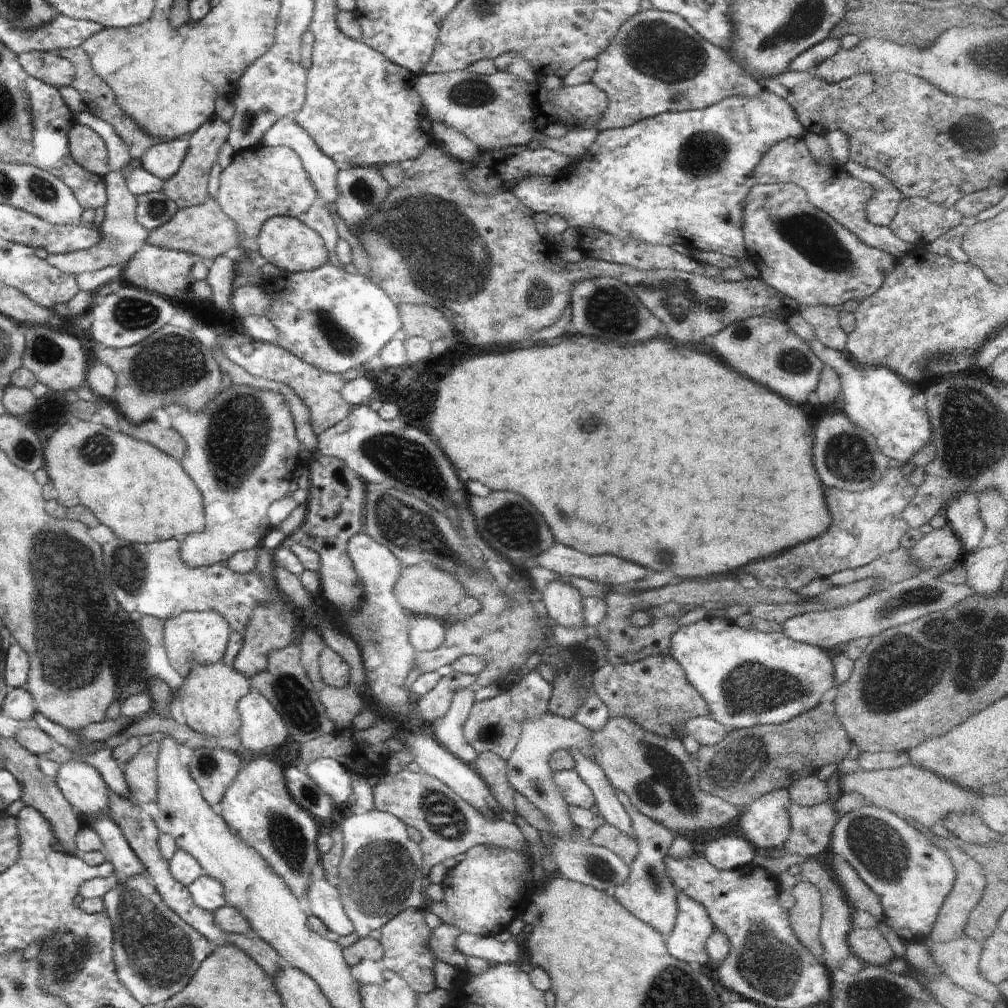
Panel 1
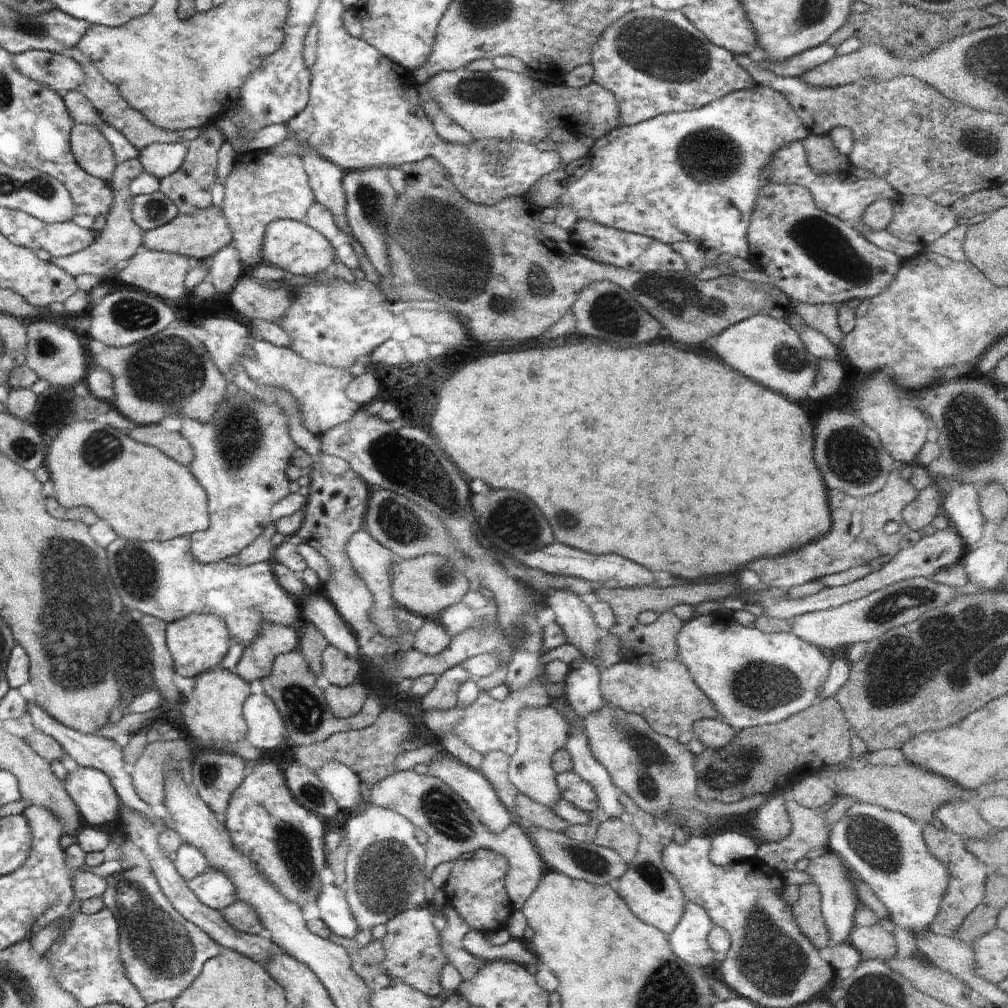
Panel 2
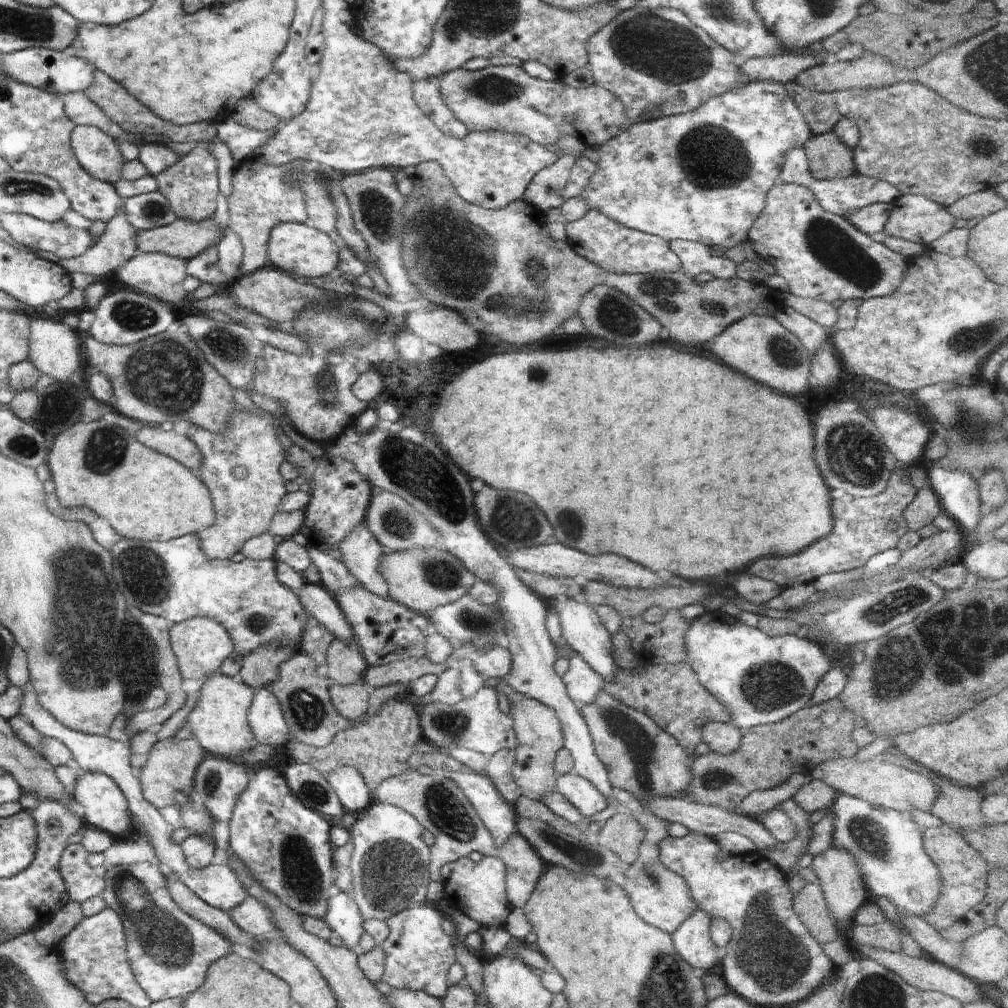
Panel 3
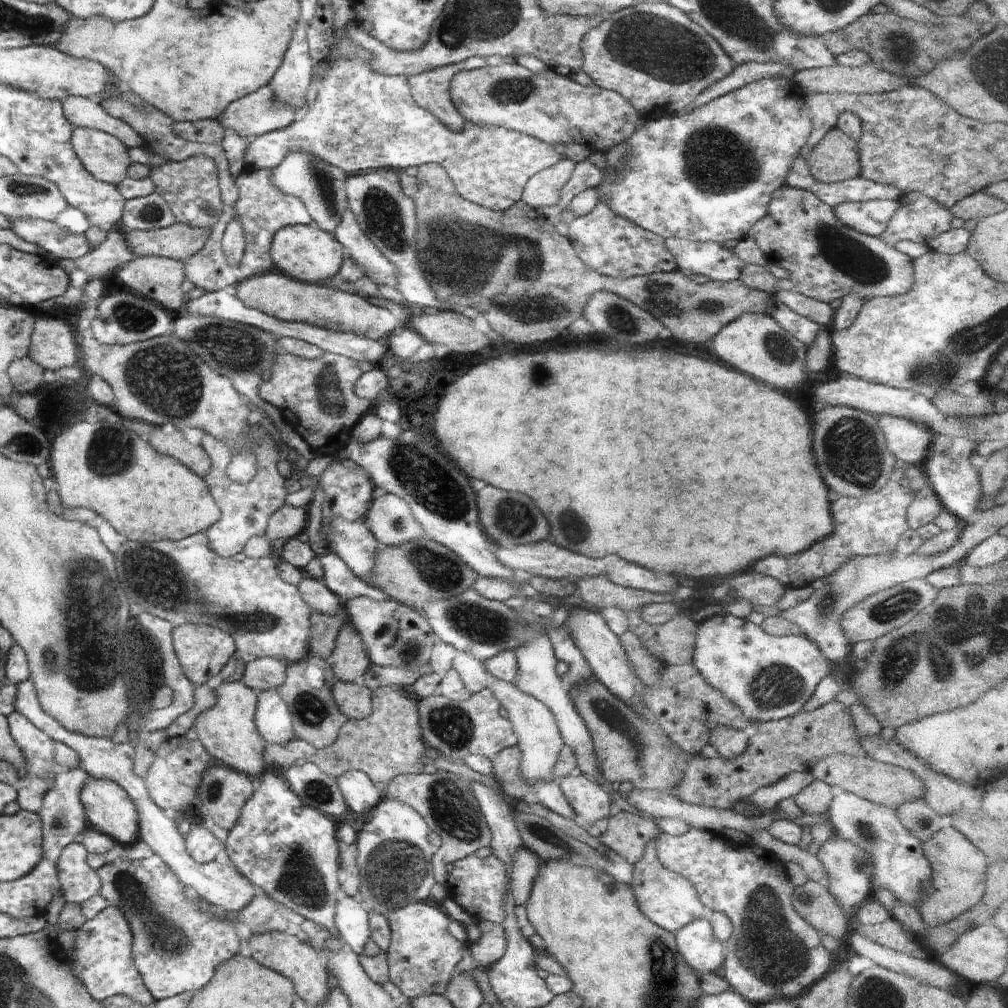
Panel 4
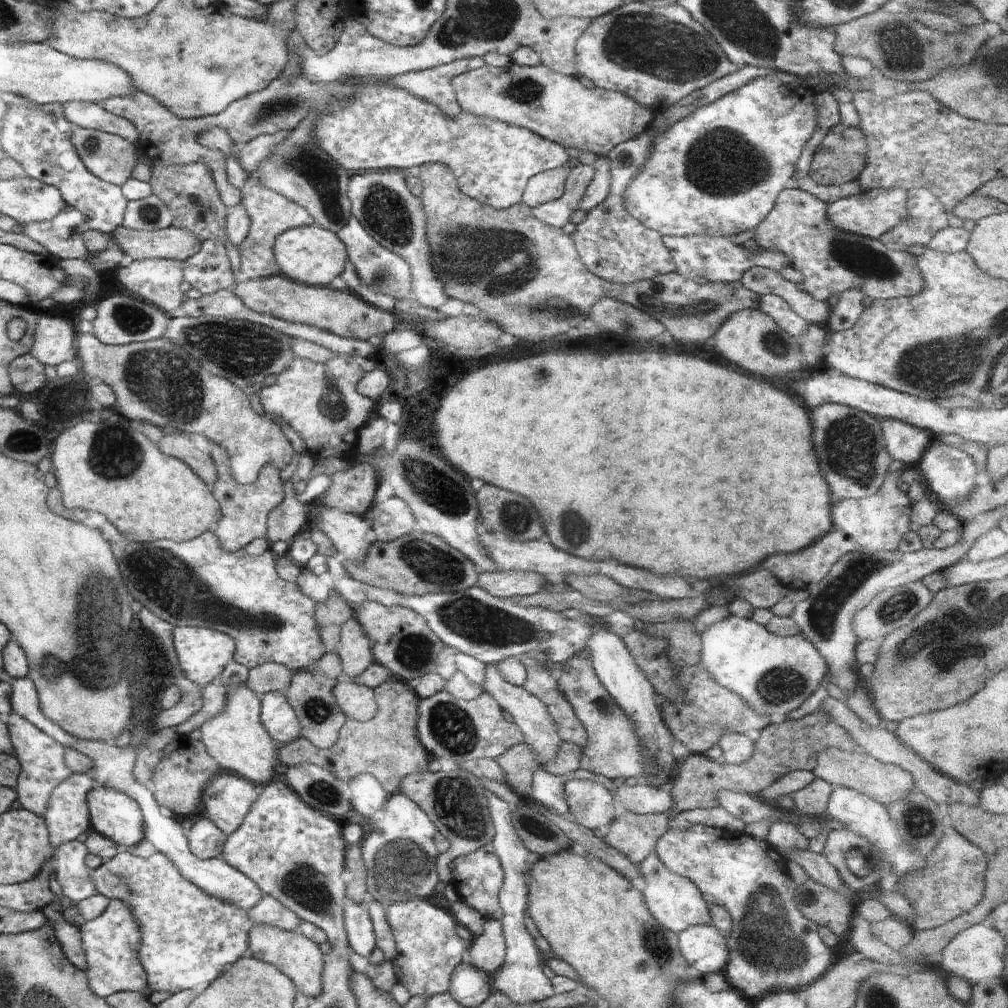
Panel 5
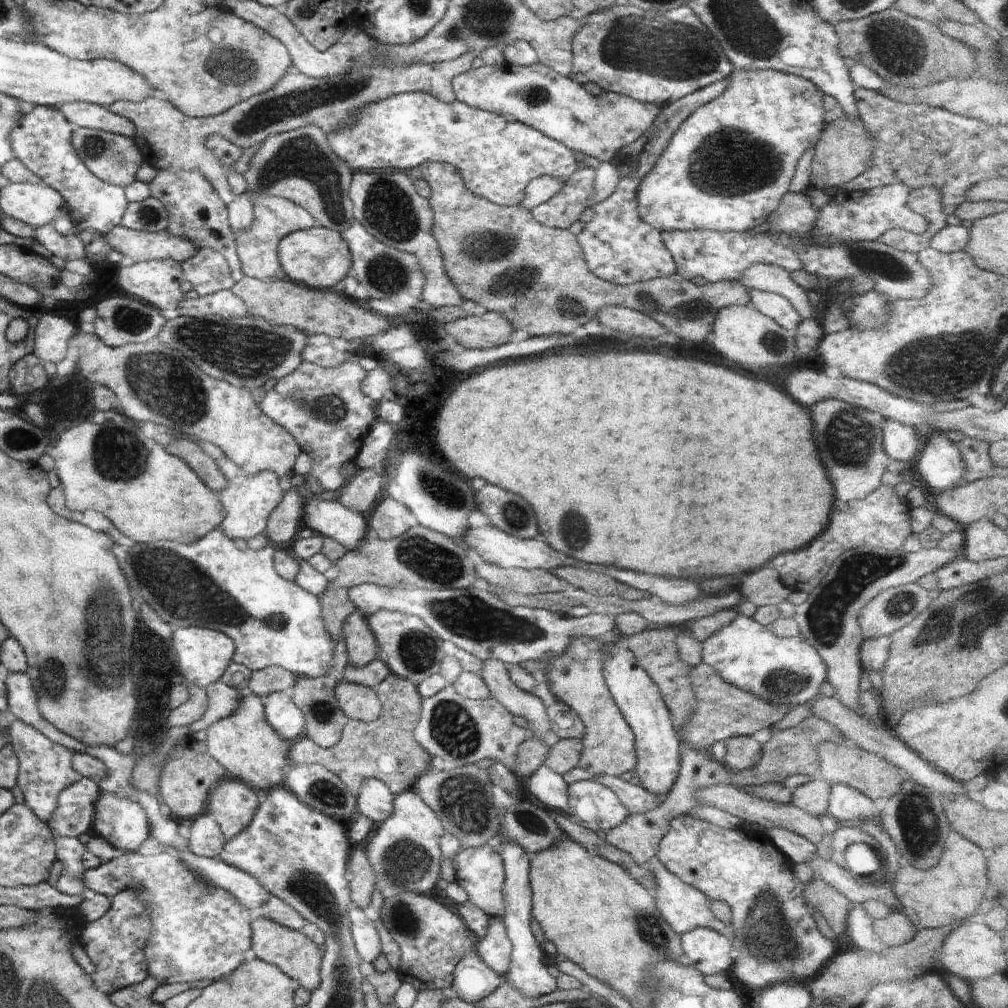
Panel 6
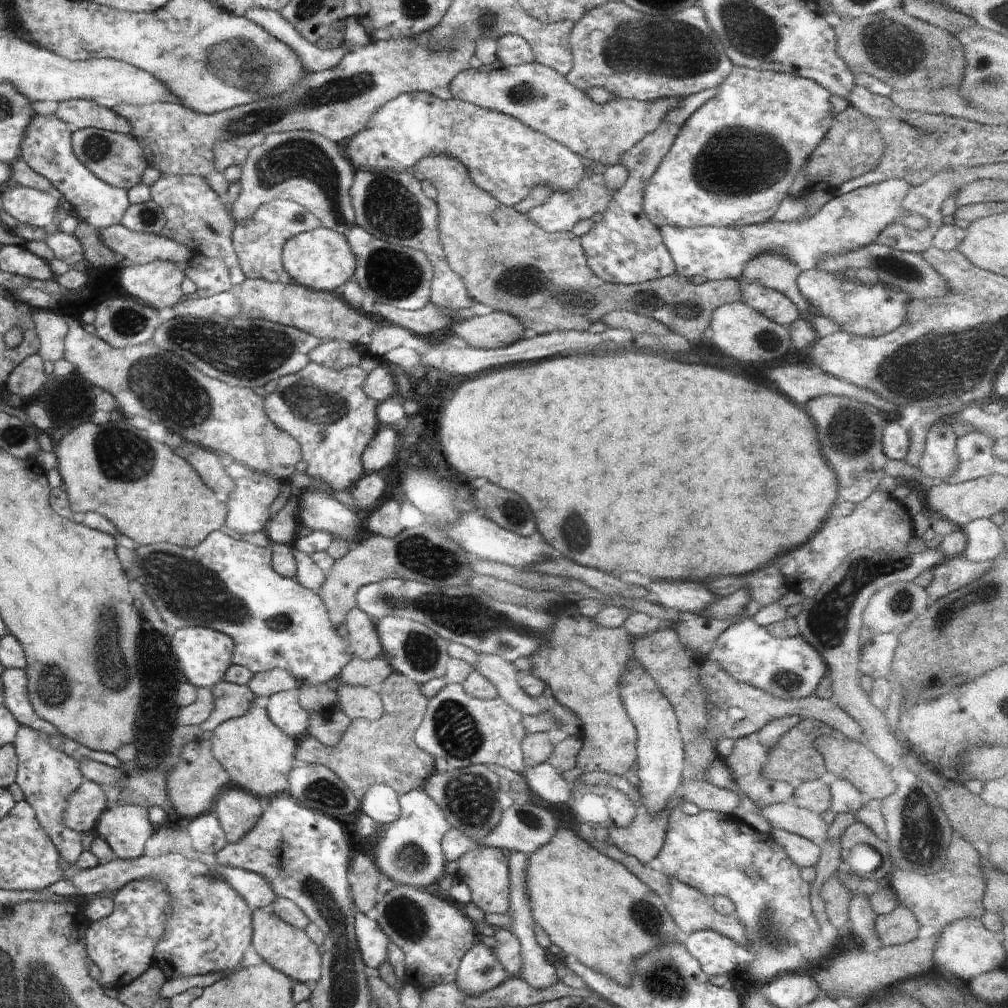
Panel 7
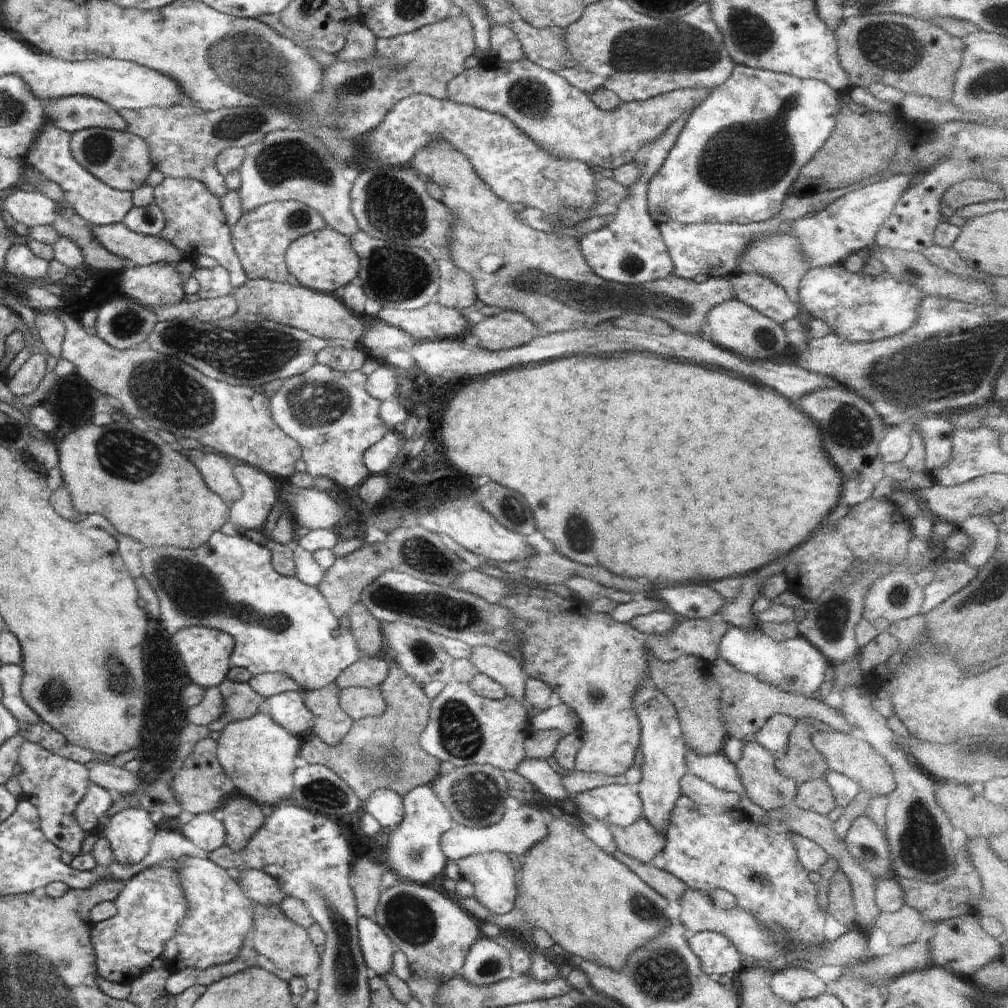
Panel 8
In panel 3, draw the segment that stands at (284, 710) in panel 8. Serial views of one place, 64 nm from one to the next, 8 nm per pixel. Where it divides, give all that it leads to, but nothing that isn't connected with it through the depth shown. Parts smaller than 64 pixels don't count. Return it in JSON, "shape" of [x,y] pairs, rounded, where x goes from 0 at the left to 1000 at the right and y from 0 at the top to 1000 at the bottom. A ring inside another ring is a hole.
{"shape":[[[265,682],[254,686],[250,691],[246,716],[257,738],[274,742],[274,740],[283,740],[288,734],[288,724],[276,698],[276,692]]]}

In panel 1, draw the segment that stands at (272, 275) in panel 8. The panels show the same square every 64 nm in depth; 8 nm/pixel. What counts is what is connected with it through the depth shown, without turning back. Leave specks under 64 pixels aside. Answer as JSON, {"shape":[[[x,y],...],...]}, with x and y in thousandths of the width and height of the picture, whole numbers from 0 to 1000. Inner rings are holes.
{"shape":[[[254,143],[241,149],[218,173],[218,188],[214,199],[220,210],[230,216],[238,236],[236,246],[251,246],[262,220],[270,214],[296,216],[310,204],[313,196],[308,175],[304,173],[298,156],[292,149],[281,145]]]}

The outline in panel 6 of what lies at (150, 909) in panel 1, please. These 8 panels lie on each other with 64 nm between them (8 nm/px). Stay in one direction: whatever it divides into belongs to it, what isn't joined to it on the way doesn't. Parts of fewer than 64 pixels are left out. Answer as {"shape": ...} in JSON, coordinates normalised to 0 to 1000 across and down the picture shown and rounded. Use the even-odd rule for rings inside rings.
{"shape":[[[122,844],[113,853],[83,863],[81,875],[88,886],[99,885],[103,889],[135,883],[142,895],[154,898],[144,944],[147,966],[159,977],[218,972],[241,955],[242,945],[249,940],[247,902],[236,897],[224,883],[212,881],[190,867],[179,849],[169,849],[166,844],[146,849]]]}

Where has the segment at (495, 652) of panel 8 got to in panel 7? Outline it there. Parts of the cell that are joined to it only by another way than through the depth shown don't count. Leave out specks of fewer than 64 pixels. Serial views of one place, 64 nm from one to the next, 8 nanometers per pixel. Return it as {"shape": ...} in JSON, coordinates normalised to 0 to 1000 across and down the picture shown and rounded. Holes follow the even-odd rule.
{"shape":[[[474,649],[470,663],[487,677],[494,687],[494,691],[498,692],[508,704],[520,709],[532,710],[540,703],[538,696],[532,692],[526,692],[516,683],[514,665],[510,658],[492,649]]]}

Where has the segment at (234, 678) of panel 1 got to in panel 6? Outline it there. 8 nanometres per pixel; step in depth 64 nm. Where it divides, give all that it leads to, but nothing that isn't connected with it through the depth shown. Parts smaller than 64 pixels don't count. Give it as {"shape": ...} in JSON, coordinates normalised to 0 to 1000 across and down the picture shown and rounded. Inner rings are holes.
{"shape":[[[246,686],[241,688],[236,706],[204,722],[203,737],[209,752],[223,762],[226,772],[236,774],[261,789],[270,782],[280,781],[279,762],[288,757],[286,746],[289,737],[280,734],[268,722],[258,691]]]}

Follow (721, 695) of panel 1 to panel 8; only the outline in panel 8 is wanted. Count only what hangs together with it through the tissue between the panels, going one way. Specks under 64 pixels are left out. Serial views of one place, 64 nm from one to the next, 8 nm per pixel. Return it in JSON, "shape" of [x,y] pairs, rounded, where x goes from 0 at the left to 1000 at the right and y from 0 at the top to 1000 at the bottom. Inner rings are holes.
{"shape":[[[752,620],[742,625],[725,621],[712,639],[712,653],[720,655],[724,661],[738,669],[754,672],[760,679],[772,685],[801,690],[812,686],[823,659],[813,645],[806,641],[800,633],[791,630],[786,634],[771,636],[760,631]]]}

